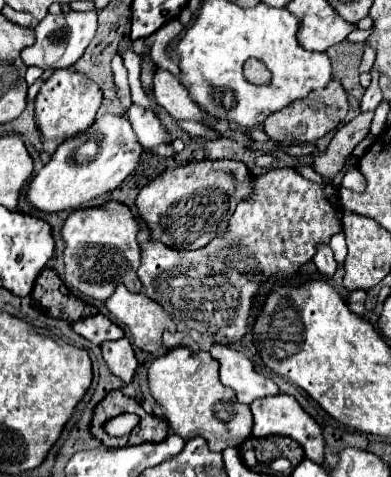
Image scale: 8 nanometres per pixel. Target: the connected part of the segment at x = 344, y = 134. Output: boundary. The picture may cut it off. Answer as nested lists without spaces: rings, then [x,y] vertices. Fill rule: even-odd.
[[[365,111],[365,113],[359,113],[355,119],[351,119],[349,123],[341,125],[335,131],[327,151],[315,159],[313,169],[323,177],[333,179],[335,173],[343,167],[345,159],[355,149],[355,145],[369,133],[371,119],[373,119],[373,111]]]

